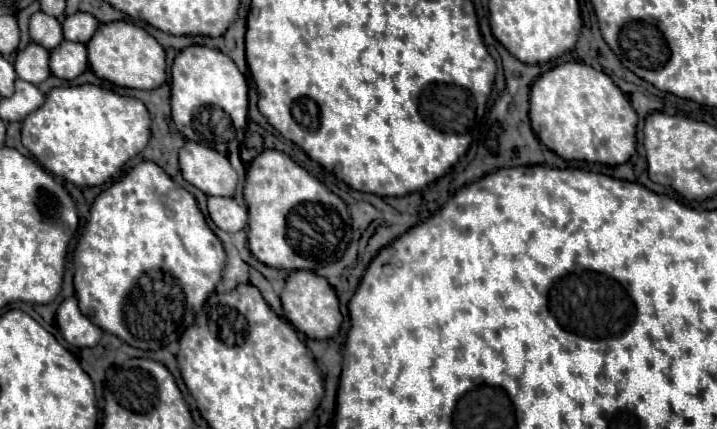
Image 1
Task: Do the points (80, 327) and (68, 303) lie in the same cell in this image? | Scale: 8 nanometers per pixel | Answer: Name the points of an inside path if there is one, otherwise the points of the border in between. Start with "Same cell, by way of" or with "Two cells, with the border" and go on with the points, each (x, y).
Same cell, by way of (73, 315)

